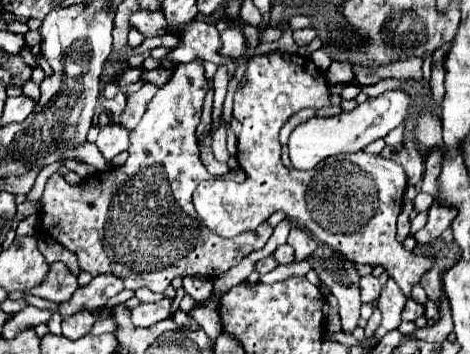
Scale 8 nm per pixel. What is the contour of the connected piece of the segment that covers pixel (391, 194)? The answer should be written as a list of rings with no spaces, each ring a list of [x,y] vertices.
[[[281,51],[253,55],[249,59],[245,77],[247,81],[233,95],[233,117],[243,125],[239,135],[237,161],[241,169],[247,173],[247,179],[243,183],[236,183],[222,178],[212,178],[199,183],[199,187],[193,193],[193,205],[205,227],[209,227],[209,231],[221,237],[237,237],[245,231],[257,229],[261,223],[269,219],[271,213],[283,211],[291,223],[299,221],[301,229],[315,235],[315,239],[321,245],[333,247],[349,261],[365,263],[373,267],[383,265],[389,277],[393,277],[401,287],[401,291],[409,297],[411,285],[417,283],[423,277],[423,273],[433,266],[433,260],[431,253],[426,256],[416,255],[412,251],[407,251],[395,239],[395,223],[401,213],[403,195],[407,187],[405,169],[399,163],[393,163],[393,159],[385,159],[381,155],[369,155],[365,151],[333,155],[329,159],[323,159],[317,167],[313,167],[313,171],[297,171],[293,167],[285,167],[281,163],[281,143],[279,143],[281,127],[293,113],[305,107],[311,109],[329,107],[331,105],[329,83],[309,57],[297,53],[281,53]]]

